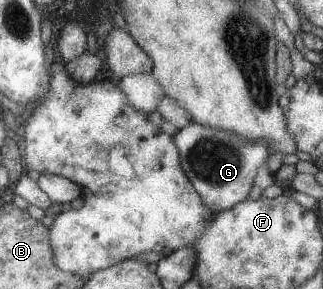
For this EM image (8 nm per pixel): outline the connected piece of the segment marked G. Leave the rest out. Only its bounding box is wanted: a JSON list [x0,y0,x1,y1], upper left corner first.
[173,122,271,214]

